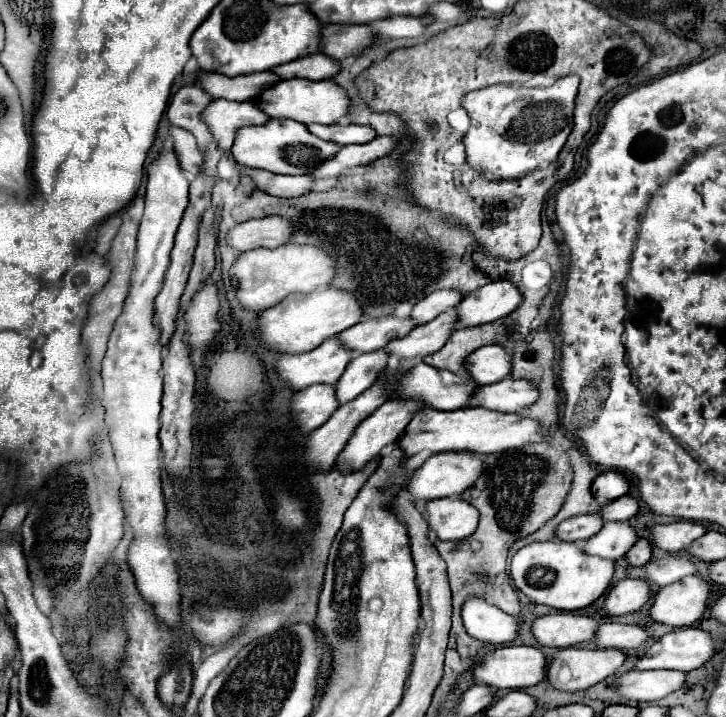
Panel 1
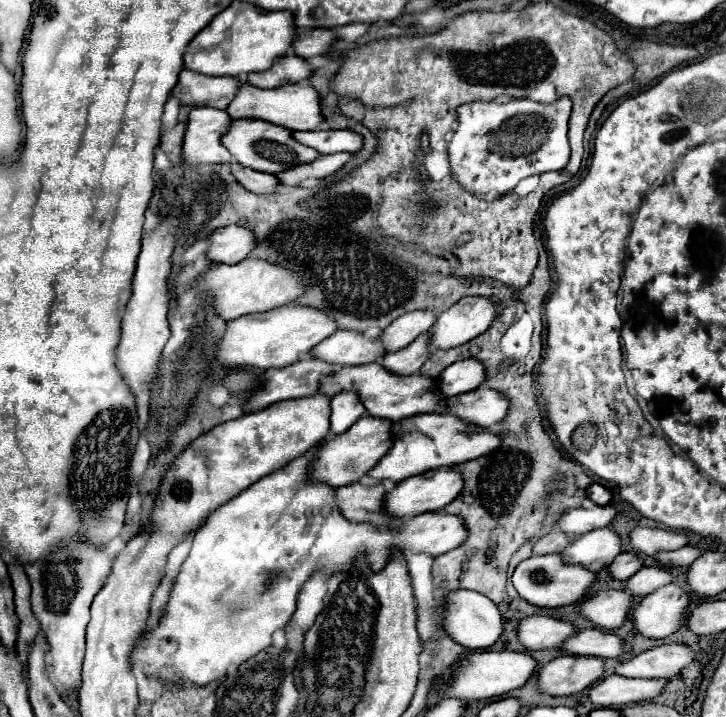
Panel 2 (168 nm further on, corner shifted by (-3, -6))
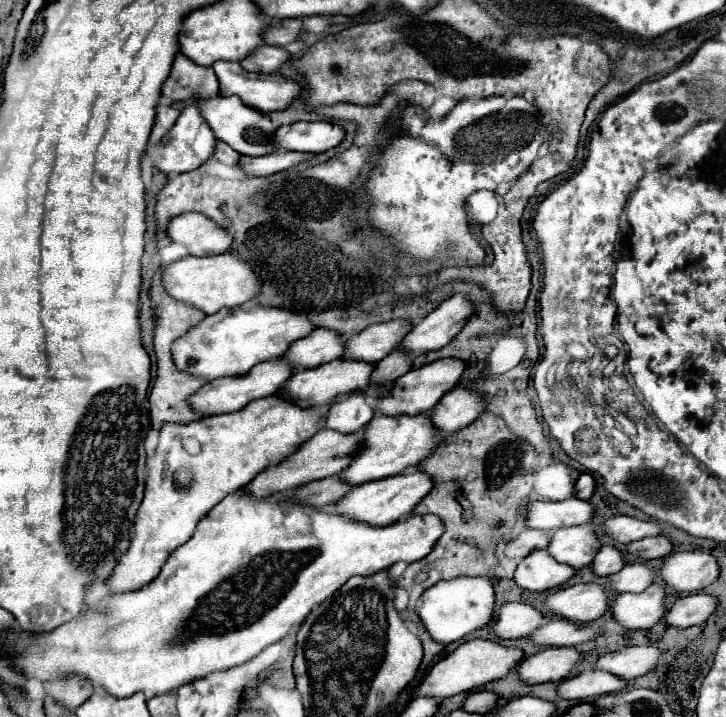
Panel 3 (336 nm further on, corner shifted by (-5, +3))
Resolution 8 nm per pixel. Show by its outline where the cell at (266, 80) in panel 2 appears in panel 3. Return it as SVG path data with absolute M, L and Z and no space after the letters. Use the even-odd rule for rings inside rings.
M261 45L259 51L253 51L249 59L243 59L241 65L253 73L277 73L285 61L289 61L289 51L283 47Z

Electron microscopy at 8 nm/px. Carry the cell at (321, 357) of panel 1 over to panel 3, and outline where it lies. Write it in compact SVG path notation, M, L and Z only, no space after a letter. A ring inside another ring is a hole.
M273 359L273 361L263 361L255 365L247 375L237 375L237 377L221 377L215 381L209 381L207 387L201 387L193 397L191 397L191 407L195 407L201 415L215 415L215 413L233 413L243 409L247 403L275 395L281 391L285 381L293 375L295 367L285 361L285 359Z

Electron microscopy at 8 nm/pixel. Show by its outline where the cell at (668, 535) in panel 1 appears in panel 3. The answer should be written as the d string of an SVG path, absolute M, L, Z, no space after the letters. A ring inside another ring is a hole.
M617 515L605 521L605 533L619 543L633 543L645 537L655 537L663 533L663 527L655 521L641 521L635 517Z

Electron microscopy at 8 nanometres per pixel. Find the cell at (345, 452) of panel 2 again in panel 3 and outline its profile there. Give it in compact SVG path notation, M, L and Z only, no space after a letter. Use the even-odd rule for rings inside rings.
M321 429L311 439L307 439L307 443L303 443L303 447L299 447L299 455L291 455L291 459L287 459L287 463L279 463L279 467L271 467L267 471L261 471L247 485L247 491L251 491L255 497L267 497L271 493L283 493L289 489L297 489L309 481L339 475L341 471L345 471L351 465L353 457L359 453L361 441L363 441L361 433L343 435L333 429ZM333 459L341 459L341 461L333 461Z

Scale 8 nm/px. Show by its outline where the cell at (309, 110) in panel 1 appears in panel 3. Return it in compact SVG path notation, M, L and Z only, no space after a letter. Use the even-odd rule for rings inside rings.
M219 61L213 63L213 69L217 73L219 85L221 85L221 95L223 97L231 97L237 95L241 97L241 101L257 111L263 113L273 113L273 111L285 111L293 105L293 101L299 97L301 93L301 85L289 77L283 77L279 73L275 75L259 75L259 73L249 73L245 71L239 63L235 61Z

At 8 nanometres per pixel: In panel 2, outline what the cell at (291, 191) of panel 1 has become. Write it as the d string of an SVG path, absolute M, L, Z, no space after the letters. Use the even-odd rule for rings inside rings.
M233 164L231 166L231 174L235 176L235 180L255 192L255 194L269 194L269 192L275 192L275 186L279 184L277 178L273 174L261 174L257 170L251 170L251 168L245 168L241 164Z

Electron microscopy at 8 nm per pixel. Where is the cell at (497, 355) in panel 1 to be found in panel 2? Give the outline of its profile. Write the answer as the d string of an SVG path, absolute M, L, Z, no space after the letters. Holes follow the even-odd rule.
M459 360L457 364L451 364L449 368L445 368L445 372L441 372L439 380L437 380L437 390L441 398L451 398L469 390L479 388L485 382L485 366L475 360Z

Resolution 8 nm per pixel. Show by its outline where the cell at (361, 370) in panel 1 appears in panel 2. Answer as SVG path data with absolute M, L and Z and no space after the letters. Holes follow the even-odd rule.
M341 392L339 396L331 398L331 432L347 432L363 414L365 406L361 404L359 396L355 396L353 392Z

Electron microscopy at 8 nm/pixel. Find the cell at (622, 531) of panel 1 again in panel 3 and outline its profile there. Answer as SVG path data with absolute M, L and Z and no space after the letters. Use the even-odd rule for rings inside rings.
M577 525L567 529L557 529L551 537L547 551L557 563L567 563L575 569L589 567L601 549L597 525Z

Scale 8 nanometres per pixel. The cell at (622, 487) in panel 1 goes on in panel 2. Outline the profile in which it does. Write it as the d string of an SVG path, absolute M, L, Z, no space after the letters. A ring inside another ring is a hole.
M591 484L591 486L587 486L587 498L591 500L591 502L595 502L595 504L599 504L599 506L605 506L605 504L609 504L609 500L611 500L611 492L605 488L605 486L601 486L601 484Z

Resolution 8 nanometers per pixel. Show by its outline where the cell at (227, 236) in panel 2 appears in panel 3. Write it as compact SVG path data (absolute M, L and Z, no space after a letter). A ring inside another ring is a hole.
M201 213L177 215L171 219L167 235L171 241L187 245L189 253L195 257L219 255L229 251L233 245L233 233Z

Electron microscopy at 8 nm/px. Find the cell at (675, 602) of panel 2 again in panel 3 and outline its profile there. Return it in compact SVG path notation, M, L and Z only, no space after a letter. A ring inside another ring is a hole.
M653 583L643 593L621 593L611 605L613 617L627 629L651 629L667 613L665 589Z

